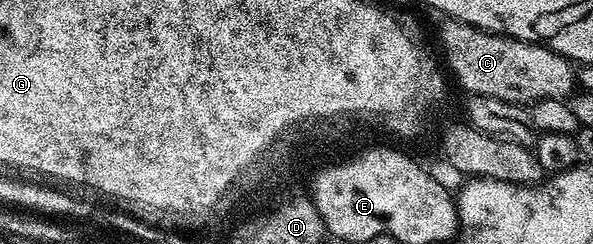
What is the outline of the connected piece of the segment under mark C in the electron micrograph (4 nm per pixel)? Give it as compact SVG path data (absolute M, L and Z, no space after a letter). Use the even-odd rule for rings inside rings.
M443 19L442 48L446 51L446 60L454 71L460 87L466 94L500 98L504 102L512 102L529 106L540 100L566 100L576 92L576 68L566 57L556 54L543 44L530 44L527 40L517 40L511 36L498 36L495 32L485 32L465 24L459 20Z

